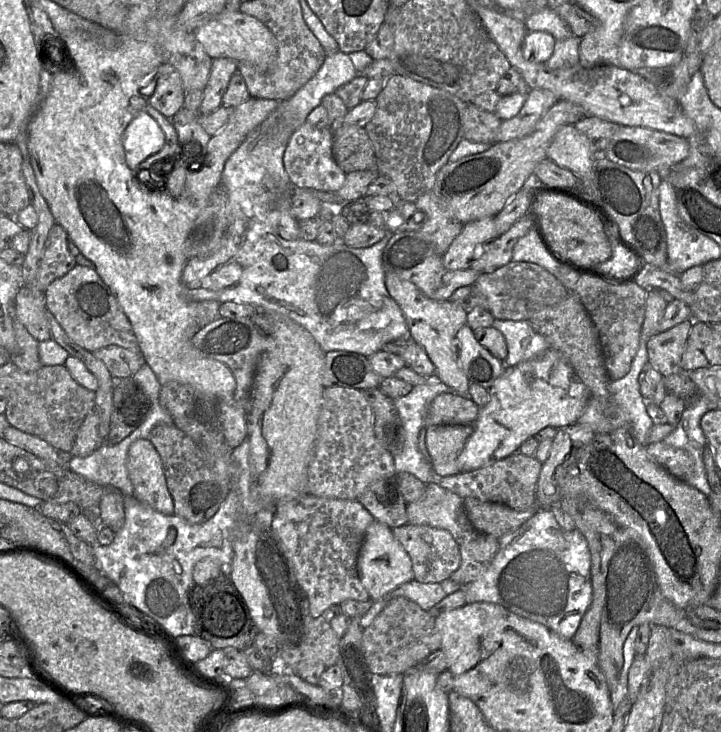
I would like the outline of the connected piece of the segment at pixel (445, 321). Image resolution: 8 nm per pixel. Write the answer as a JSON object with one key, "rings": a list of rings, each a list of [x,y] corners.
{"rings":[[[385,273],[385,286],[405,317],[410,337],[425,349],[434,364],[435,379],[448,385],[454,393],[468,396],[470,381],[460,367],[456,337],[458,330],[467,324],[468,312],[450,300],[438,301],[428,298],[413,283],[391,273]]]}

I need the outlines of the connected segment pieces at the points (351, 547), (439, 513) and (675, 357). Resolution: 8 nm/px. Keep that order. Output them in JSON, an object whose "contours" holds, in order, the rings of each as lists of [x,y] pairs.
{"contours":[[[[304,494],[276,504],[271,531],[290,553],[312,617],[321,617],[326,609],[347,599],[371,600],[359,577],[357,557],[365,533],[374,521],[358,499],[340,500]]],[[[438,482],[427,483],[423,497],[407,504],[408,523],[425,525],[448,531],[457,542],[461,553],[461,564],[450,579],[459,585],[466,585],[478,579],[490,566],[499,547],[499,539],[493,535],[477,531],[469,521],[464,499],[441,487]]],[[[692,318],[687,319],[648,340],[649,361],[662,376],[684,372],[680,362],[693,322]]]]}

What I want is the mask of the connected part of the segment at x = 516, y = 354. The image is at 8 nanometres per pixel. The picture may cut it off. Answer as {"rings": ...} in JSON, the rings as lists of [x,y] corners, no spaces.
{"rings":[[[497,320],[492,325],[505,337],[508,355],[506,367],[513,367],[533,359],[550,348],[544,336],[537,333],[529,320]]]}

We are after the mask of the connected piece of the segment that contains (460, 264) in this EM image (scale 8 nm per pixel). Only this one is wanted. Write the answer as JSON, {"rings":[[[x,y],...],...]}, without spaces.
{"rings":[[[494,217],[467,223],[442,256],[444,267],[452,271],[470,268],[479,249],[497,236]]]}

